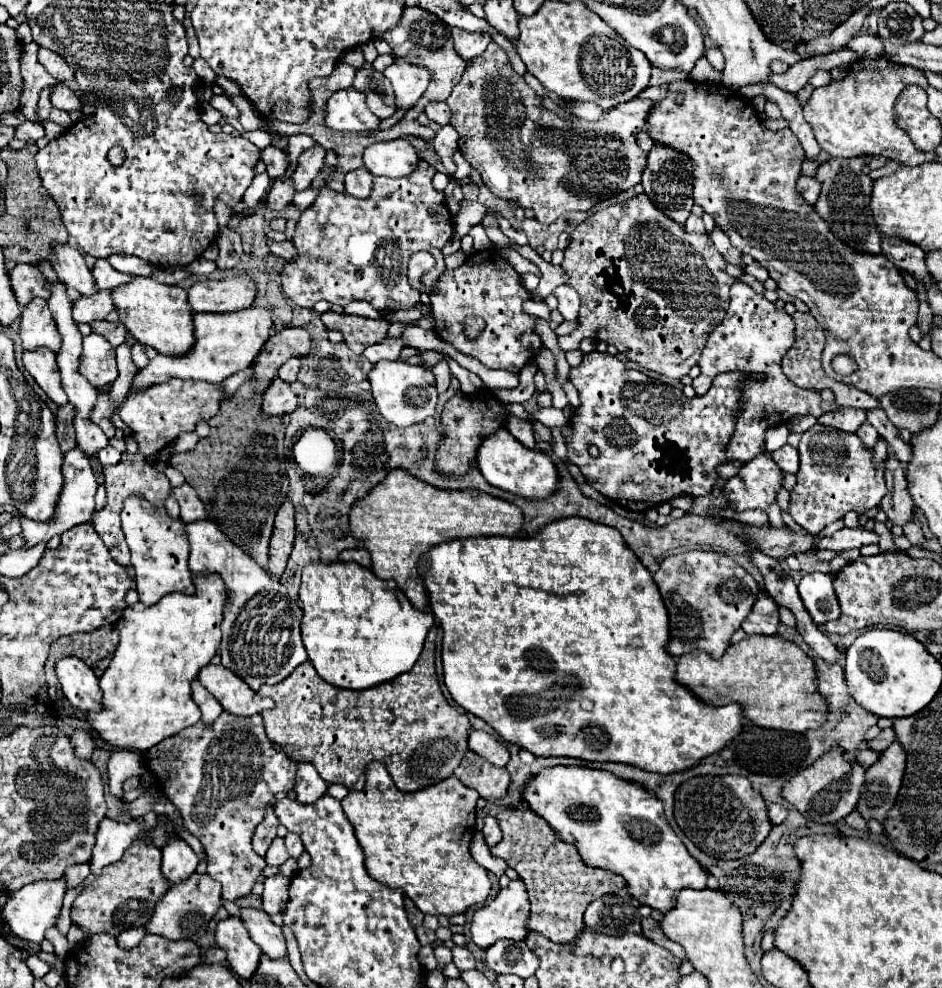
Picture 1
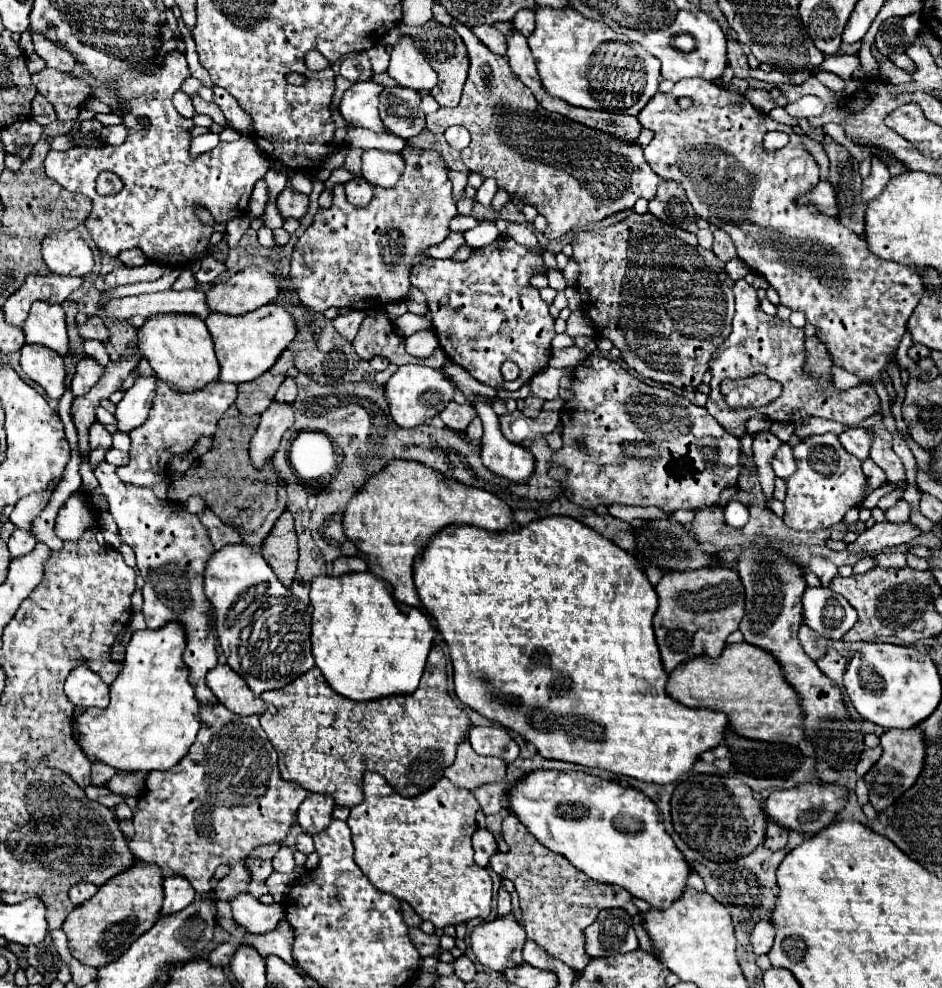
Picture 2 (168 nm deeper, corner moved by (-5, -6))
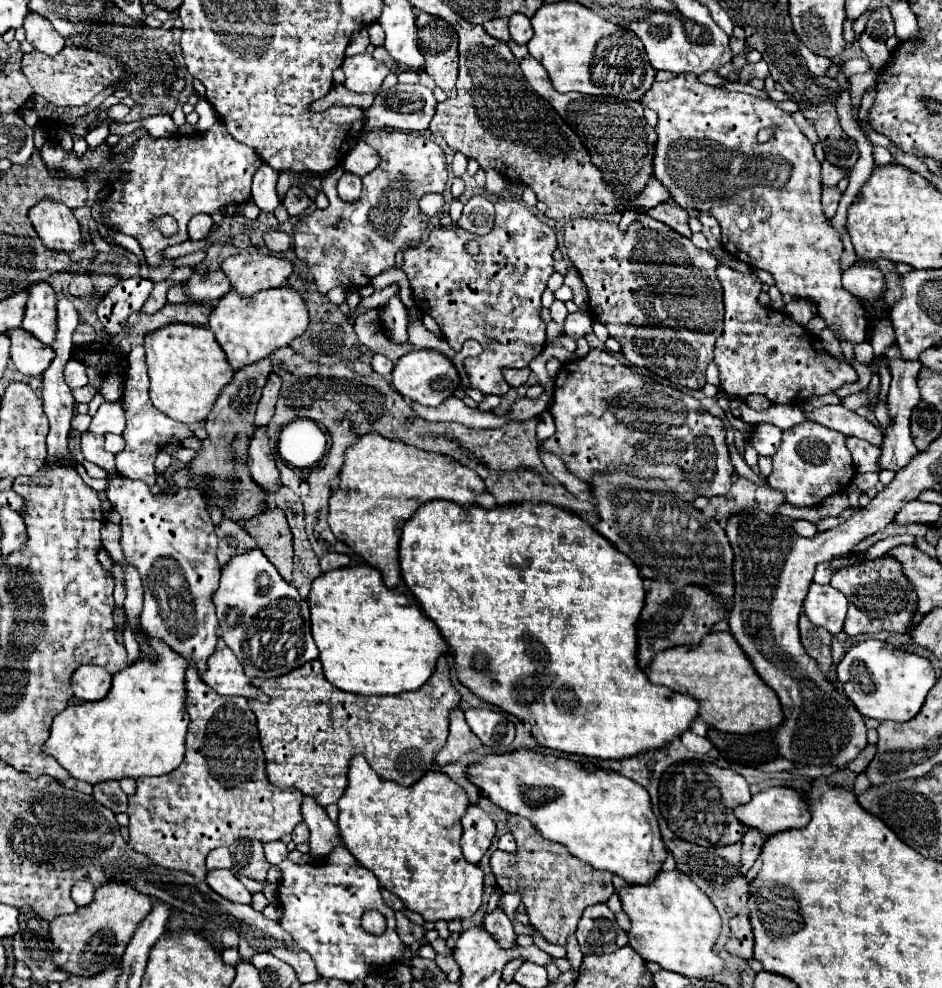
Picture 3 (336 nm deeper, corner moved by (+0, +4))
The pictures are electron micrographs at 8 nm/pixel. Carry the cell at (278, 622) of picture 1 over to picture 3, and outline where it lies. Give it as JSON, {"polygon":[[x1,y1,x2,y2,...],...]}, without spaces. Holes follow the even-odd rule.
{"polygon":[[253,549,243,555,233,555,231,561,221,567,221,581,219,589,213,593,213,603,217,607,217,619,223,631,221,637,225,645,235,653,249,679,285,675,295,667,301,667,303,663,317,659,319,651,311,637,307,601,299,597,293,585,283,581,283,577,261,553,261,549]]}

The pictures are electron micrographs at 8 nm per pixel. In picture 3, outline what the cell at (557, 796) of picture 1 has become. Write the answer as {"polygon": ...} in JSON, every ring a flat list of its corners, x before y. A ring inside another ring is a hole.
{"polygon":[[519,749,507,755,489,755,469,767,469,777,497,807,529,819,545,839,565,845,573,857,585,861,593,869,611,871,629,885,647,885,661,873,667,859,667,849,657,825,657,817,651,809,649,793,639,783,613,771,585,771,571,759,543,755,529,749]]}

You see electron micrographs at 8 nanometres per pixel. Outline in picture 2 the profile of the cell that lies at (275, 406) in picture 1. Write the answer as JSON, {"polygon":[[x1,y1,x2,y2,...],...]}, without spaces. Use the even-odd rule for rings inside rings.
{"polygon":[[272,403,266,413,260,415,260,425,250,439,250,459,254,469,264,469,264,465,274,457,278,451,280,439,284,431,294,423,292,405]]}

